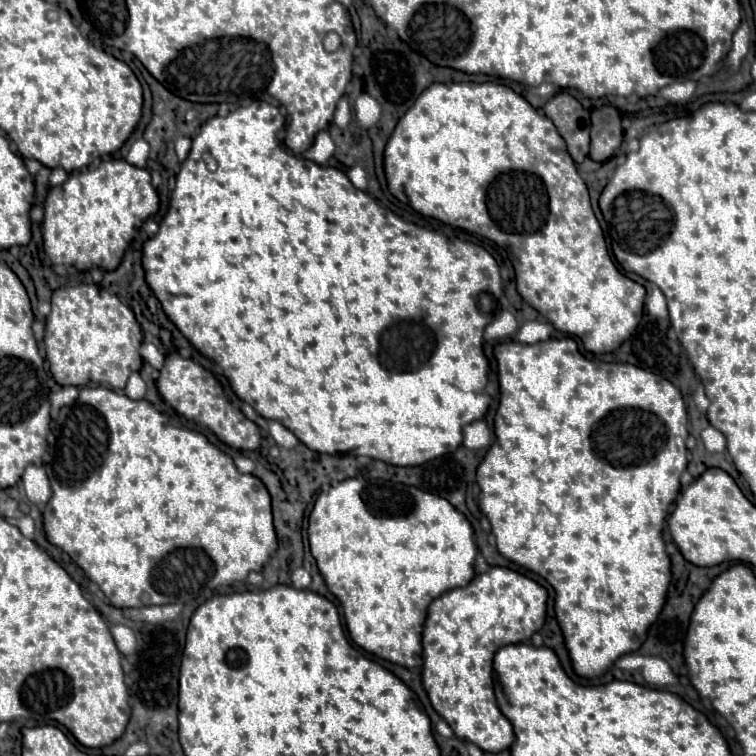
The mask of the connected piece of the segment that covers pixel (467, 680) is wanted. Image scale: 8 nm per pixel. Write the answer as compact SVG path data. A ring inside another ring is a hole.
M492 567L490 571L476 575L466 587L446 591L434 599L428 607L428 615L422 631L422 685L430 697L432 707L446 719L458 739L464 739L484 753L500 753L514 741L510 721L500 713L494 697L492 659L494 653L510 643L526 643L544 625L548 593L536 581L528 579L506 567Z

